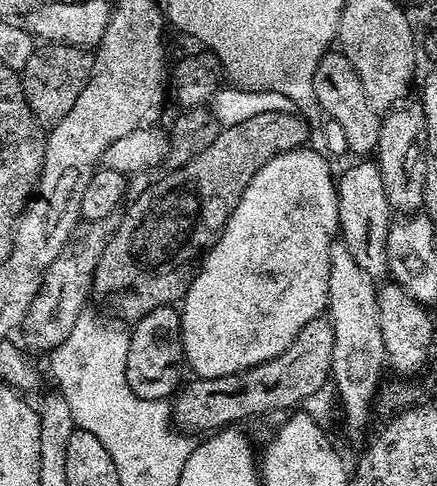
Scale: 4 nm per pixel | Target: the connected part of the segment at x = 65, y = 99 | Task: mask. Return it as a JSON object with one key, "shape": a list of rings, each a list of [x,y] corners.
{"shape":[[[46,43],[35,48],[32,59],[28,59],[28,63],[20,70],[20,80],[28,107],[34,112],[34,118],[38,122],[43,126],[53,127],[58,124],[60,119],[64,119],[64,115],[68,115],[68,111],[72,111],[72,103],[76,103],[76,99],[80,99],[80,91],[84,91],[84,87],[88,83],[91,64],[91,54],[87,50],[77,49],[75,45]]]}

